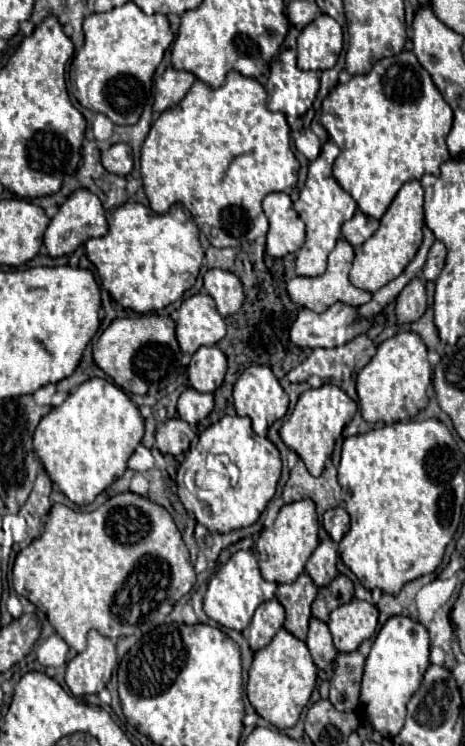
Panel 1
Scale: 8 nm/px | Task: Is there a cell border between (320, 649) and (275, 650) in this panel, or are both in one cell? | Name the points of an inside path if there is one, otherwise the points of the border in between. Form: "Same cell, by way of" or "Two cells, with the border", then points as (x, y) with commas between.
Two cells, with the border (306, 641), (307, 648), (311, 653), (313, 662), (315, 663), (315, 666), (319, 669), (320, 672)

